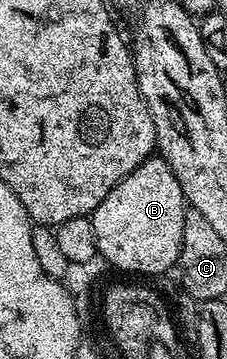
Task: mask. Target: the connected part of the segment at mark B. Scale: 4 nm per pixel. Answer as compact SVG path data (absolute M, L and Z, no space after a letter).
M153 154L136 167L126 178L122 178L102 198L91 214L93 237L96 240L96 251L103 255L116 268L125 268L128 272L164 272L180 259L180 243L182 242L182 222L186 211L186 201L182 194L182 186L178 178L174 178L174 170L158 154Z

